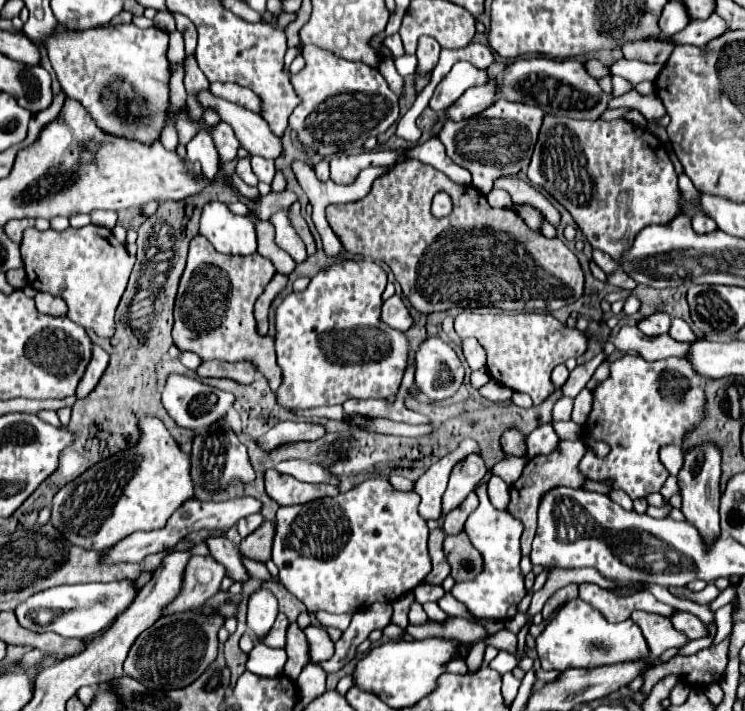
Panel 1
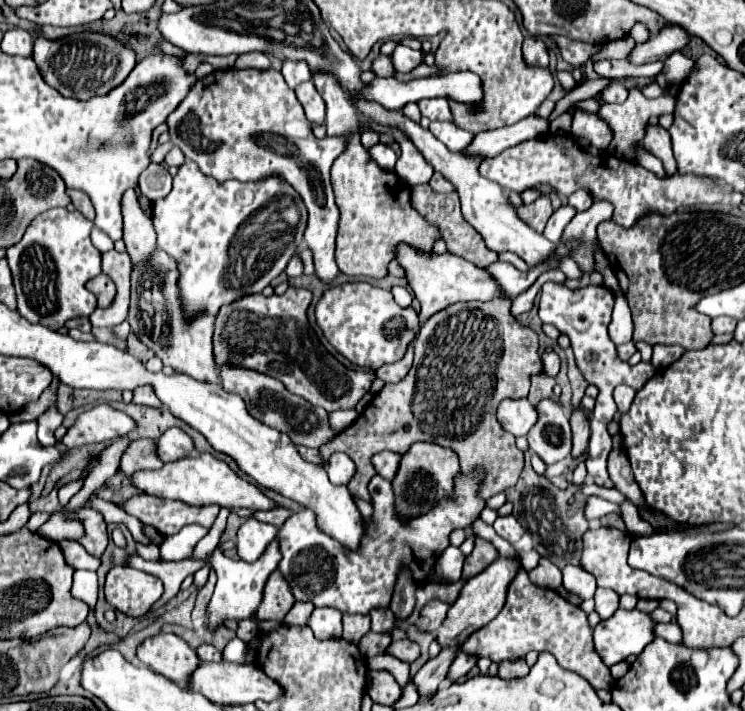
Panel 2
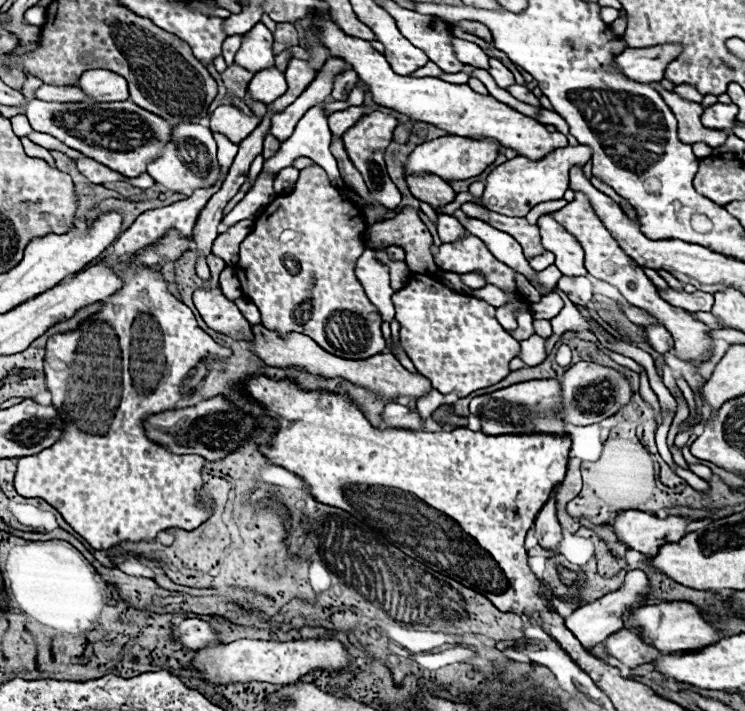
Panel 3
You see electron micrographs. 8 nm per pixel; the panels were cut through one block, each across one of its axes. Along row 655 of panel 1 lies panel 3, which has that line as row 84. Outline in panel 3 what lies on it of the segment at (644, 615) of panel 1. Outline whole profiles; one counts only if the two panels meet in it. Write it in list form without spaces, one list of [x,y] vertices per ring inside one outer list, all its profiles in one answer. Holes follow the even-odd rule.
[[[652,82],[652,86],[660,92],[660,96],[664,98],[664,102],[676,114],[676,120],[678,120],[678,136],[680,136],[682,142],[686,142],[686,144],[704,142],[710,148],[718,148],[720,144],[726,142],[726,138],[728,138],[726,132],[712,130],[712,128],[702,126],[702,122],[700,122],[702,106],[698,102],[688,102],[688,100],[680,98],[676,92],[664,90],[660,82]]]

